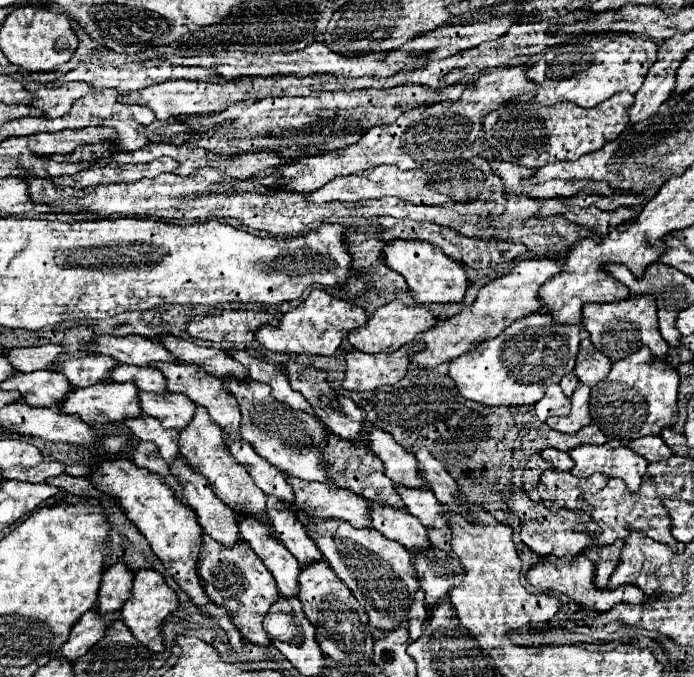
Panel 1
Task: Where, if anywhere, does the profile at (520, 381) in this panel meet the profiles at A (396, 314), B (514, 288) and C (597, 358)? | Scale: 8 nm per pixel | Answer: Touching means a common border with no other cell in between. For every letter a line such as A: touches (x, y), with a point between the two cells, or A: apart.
A: apart
B: touches (496, 335)
C: touches (576, 355)

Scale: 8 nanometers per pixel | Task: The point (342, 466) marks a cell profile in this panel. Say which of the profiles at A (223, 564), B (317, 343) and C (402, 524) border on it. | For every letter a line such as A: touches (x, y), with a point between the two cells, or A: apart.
A: apart
B: apart
C: touches (387, 505)

